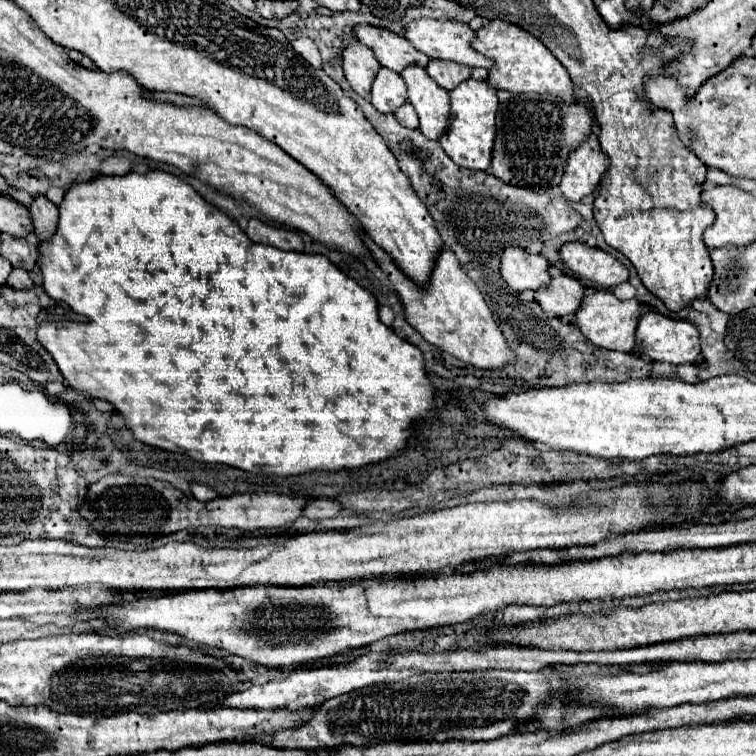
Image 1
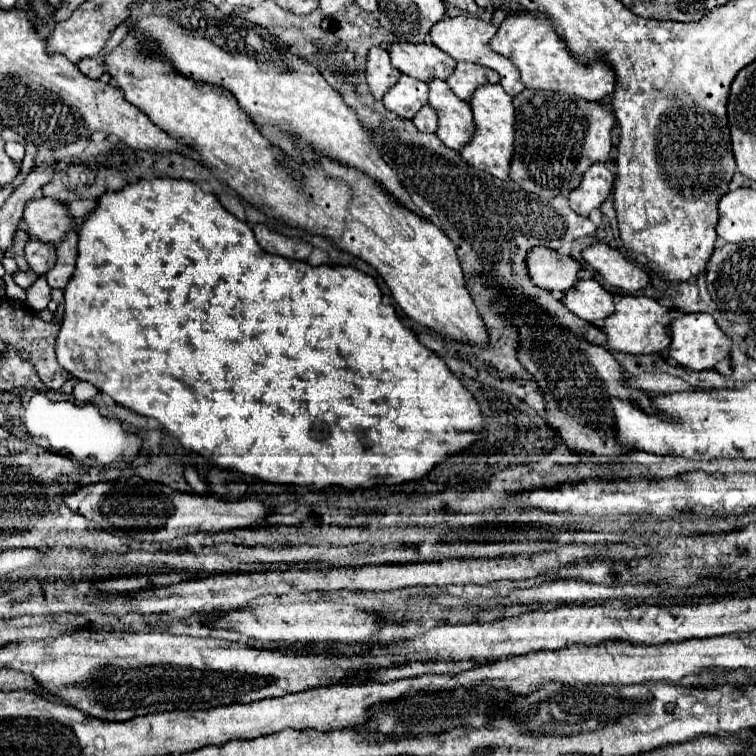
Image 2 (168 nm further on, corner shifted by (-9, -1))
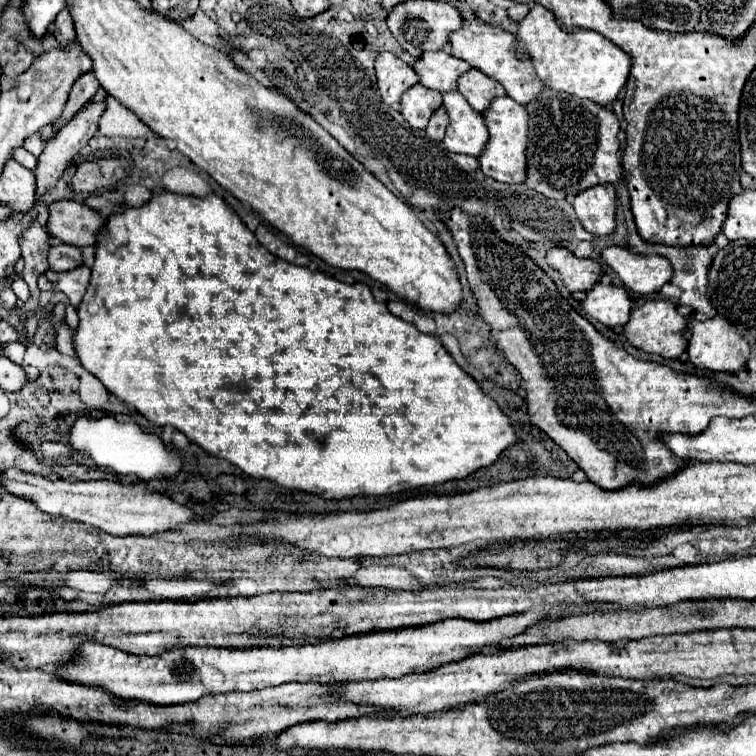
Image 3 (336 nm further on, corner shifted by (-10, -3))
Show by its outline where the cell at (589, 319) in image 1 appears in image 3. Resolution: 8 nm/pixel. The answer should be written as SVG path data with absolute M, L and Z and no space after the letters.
M648 300L642 306L632 308L630 320L622 328L622 334L626 336L626 340L634 348L640 348L640 350L650 352L650 354L658 354L662 358L678 358L686 348L684 330L686 330L686 318L676 312L676 306L672 302L668 302L668 300Z

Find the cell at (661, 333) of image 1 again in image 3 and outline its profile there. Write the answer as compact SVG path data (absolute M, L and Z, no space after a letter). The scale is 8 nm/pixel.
M688 318L688 326L686 326L684 336L686 336L688 360L696 368L706 368L706 370L712 370L712 372L738 372L750 356L748 342L742 338L742 334L738 334L722 318L710 318L710 320L704 320L704 322L700 322L696 318Z

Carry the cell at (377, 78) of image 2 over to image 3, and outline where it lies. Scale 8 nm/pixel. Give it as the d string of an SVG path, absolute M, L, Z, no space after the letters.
M380 52L376 58L376 78L378 78L378 90L388 106L398 106L400 96L406 88L414 86L418 82L416 72L402 62L392 52Z

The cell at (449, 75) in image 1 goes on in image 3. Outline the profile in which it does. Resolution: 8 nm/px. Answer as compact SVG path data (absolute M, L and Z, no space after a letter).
M470 68L464 76L458 78L458 92L476 112L484 112L492 98L506 94L498 80L492 80L476 68Z

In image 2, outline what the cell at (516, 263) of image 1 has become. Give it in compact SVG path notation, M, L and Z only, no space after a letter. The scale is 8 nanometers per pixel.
M537 246L527 256L533 282L551 292L567 292L579 280L581 264L571 256L561 256L551 248Z

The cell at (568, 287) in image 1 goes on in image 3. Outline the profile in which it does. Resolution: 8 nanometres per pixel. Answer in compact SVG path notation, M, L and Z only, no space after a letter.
M596 284L586 292L586 298L580 302L582 312L610 328L624 326L630 318L632 302L624 288Z

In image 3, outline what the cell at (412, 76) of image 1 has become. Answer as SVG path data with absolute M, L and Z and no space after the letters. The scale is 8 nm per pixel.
M444 92L442 106L446 108L450 120L444 136L446 150L478 158L484 142L488 142L484 116L478 114L460 92Z

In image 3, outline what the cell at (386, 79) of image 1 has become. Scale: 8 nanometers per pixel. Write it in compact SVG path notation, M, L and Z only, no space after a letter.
M416 84L408 88L400 100L400 114L412 128L424 128L436 108L442 106L442 96L436 90Z

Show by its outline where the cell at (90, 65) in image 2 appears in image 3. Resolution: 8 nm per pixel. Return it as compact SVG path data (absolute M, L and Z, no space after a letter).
M86 72L84 76L80 76L80 80L76 80L76 84L72 86L72 92L70 92L70 98L68 98L68 102L66 102L64 112L60 114L60 118L58 118L54 124L56 124L58 128L64 126L64 124L96 94L98 88L100 88L100 84L98 84L94 72Z

